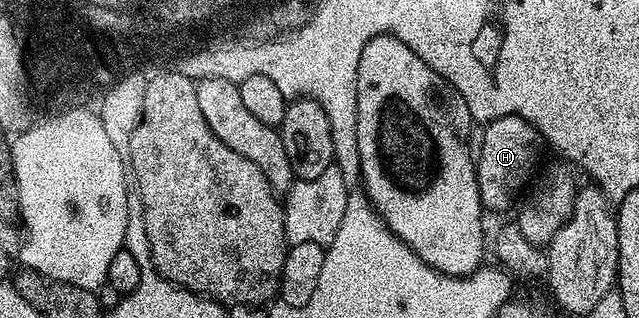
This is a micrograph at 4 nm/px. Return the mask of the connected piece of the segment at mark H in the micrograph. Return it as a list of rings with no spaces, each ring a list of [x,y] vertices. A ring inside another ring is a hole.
[[[516,114],[501,116],[497,120],[486,123],[482,130],[483,139],[480,140],[479,146],[477,142],[475,179],[477,188],[481,192],[483,209],[487,212],[507,210],[511,206],[511,201],[515,197],[518,199],[528,183],[532,181],[536,173],[535,165],[538,164],[543,150],[545,151],[545,143],[537,128],[533,128],[533,124],[521,120],[521,116]]]

